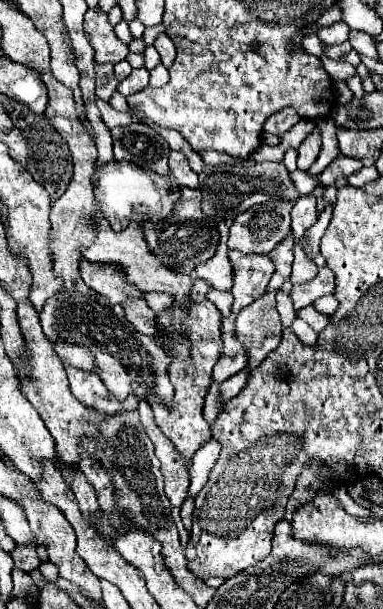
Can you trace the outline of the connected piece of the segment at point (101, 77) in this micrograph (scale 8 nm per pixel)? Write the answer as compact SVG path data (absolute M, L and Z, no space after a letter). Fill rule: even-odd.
M97 64L95 74L97 74L97 96L101 100L109 100L119 84L113 72L113 64Z

